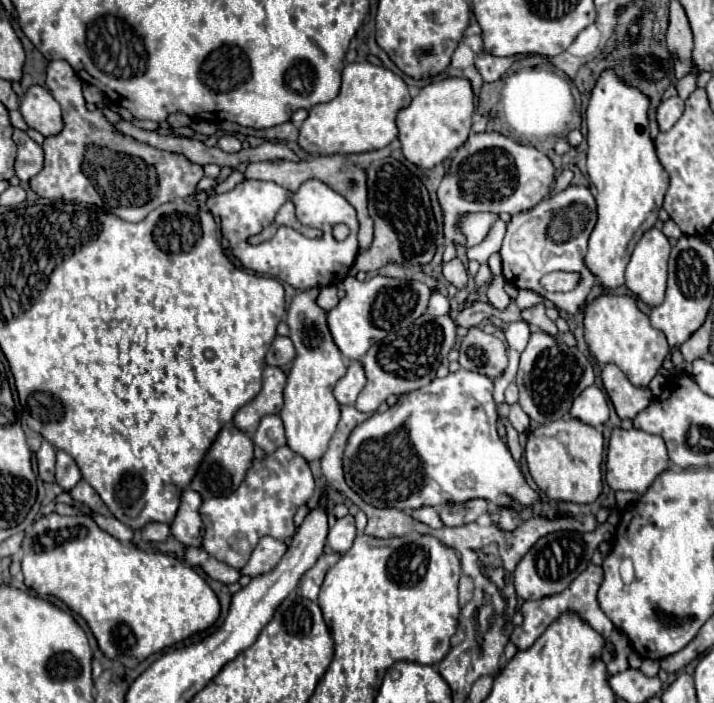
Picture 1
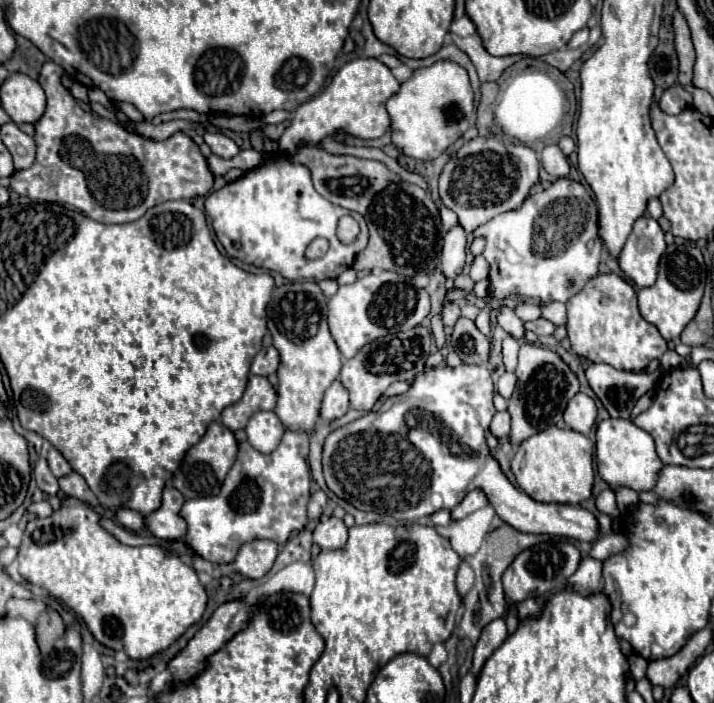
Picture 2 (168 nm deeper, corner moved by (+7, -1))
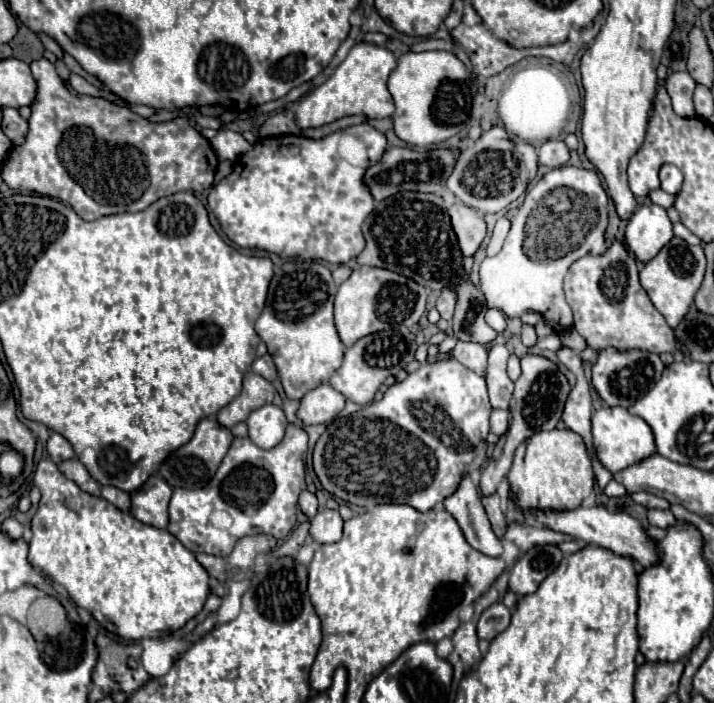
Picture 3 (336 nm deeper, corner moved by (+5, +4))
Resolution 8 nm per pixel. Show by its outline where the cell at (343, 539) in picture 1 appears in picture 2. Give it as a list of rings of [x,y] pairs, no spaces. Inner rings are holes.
[[[336,516],[320,520],[314,528],[314,542],[324,550],[338,550],[346,542],[344,522]]]

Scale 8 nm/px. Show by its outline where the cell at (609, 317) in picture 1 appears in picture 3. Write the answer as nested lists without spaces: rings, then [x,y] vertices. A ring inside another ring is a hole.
[[[614,241],[604,255],[586,255],[578,259],[564,279],[564,291],[566,301],[574,311],[574,329],[586,339],[590,349],[602,351],[614,347],[642,349],[650,353],[676,351],[674,333],[642,289],[636,259],[622,243]]]

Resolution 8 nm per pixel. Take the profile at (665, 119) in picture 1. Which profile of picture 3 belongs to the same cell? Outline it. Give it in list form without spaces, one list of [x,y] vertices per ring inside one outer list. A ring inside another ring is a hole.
[[[672,73],[666,79],[666,89],[668,95],[672,99],[672,107],[680,117],[694,117],[694,103],[692,103],[692,95],[694,95],[694,87],[696,81],[686,73]]]

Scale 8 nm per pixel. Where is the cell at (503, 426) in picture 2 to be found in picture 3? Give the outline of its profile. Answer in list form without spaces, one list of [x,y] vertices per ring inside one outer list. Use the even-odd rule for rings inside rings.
[[[494,409],[492,415],[490,415],[490,431],[496,433],[498,437],[502,437],[508,429],[508,417],[510,413],[504,411],[504,409]]]

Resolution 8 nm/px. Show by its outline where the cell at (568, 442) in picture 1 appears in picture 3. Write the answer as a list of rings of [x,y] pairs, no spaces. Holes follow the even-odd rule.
[[[552,429],[534,433],[514,455],[508,473],[510,487],[524,511],[530,509],[576,509],[594,490],[596,481],[592,459],[578,433],[570,429]]]

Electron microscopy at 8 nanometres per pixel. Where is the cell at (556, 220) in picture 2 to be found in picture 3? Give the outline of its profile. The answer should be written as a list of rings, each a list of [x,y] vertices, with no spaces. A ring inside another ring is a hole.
[[[558,167],[548,171],[538,185],[526,195],[518,213],[510,219],[512,227],[496,257],[488,257],[480,265],[480,287],[486,305],[502,311],[508,317],[520,317],[524,311],[538,311],[550,325],[560,331],[572,327],[572,311],[564,297],[564,275],[568,267],[584,255],[606,253],[604,231],[608,225],[608,197],[594,171],[582,167]]]

